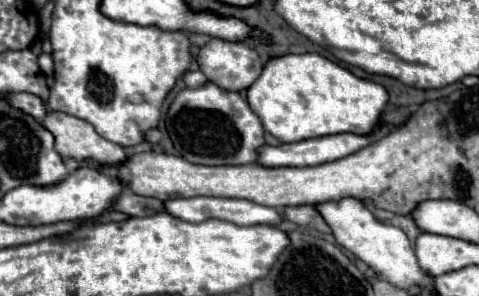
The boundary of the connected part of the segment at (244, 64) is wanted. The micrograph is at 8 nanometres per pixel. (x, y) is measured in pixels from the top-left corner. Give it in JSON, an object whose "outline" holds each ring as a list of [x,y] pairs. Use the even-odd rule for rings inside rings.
{"outline":[[[223,39],[207,41],[197,55],[199,69],[211,83],[225,91],[247,89],[263,71],[255,49],[245,43],[227,43]]]}

